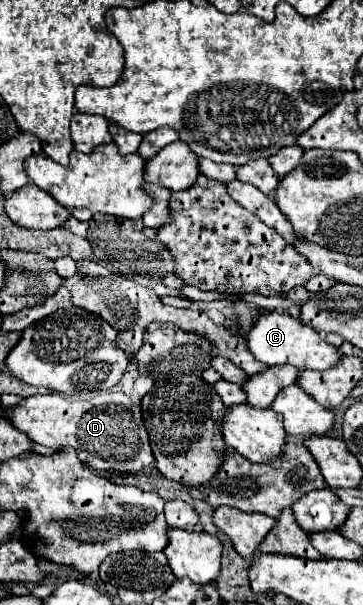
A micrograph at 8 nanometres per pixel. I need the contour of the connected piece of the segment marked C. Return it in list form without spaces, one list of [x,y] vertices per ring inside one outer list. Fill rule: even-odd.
[[[263,312],[257,316],[253,326],[249,328],[245,336],[245,346],[249,352],[263,364],[275,366],[275,364],[291,364],[299,370],[311,368],[311,370],[327,370],[331,368],[339,358],[339,348],[327,344],[313,328],[303,326],[297,318],[289,316],[287,312]]]

